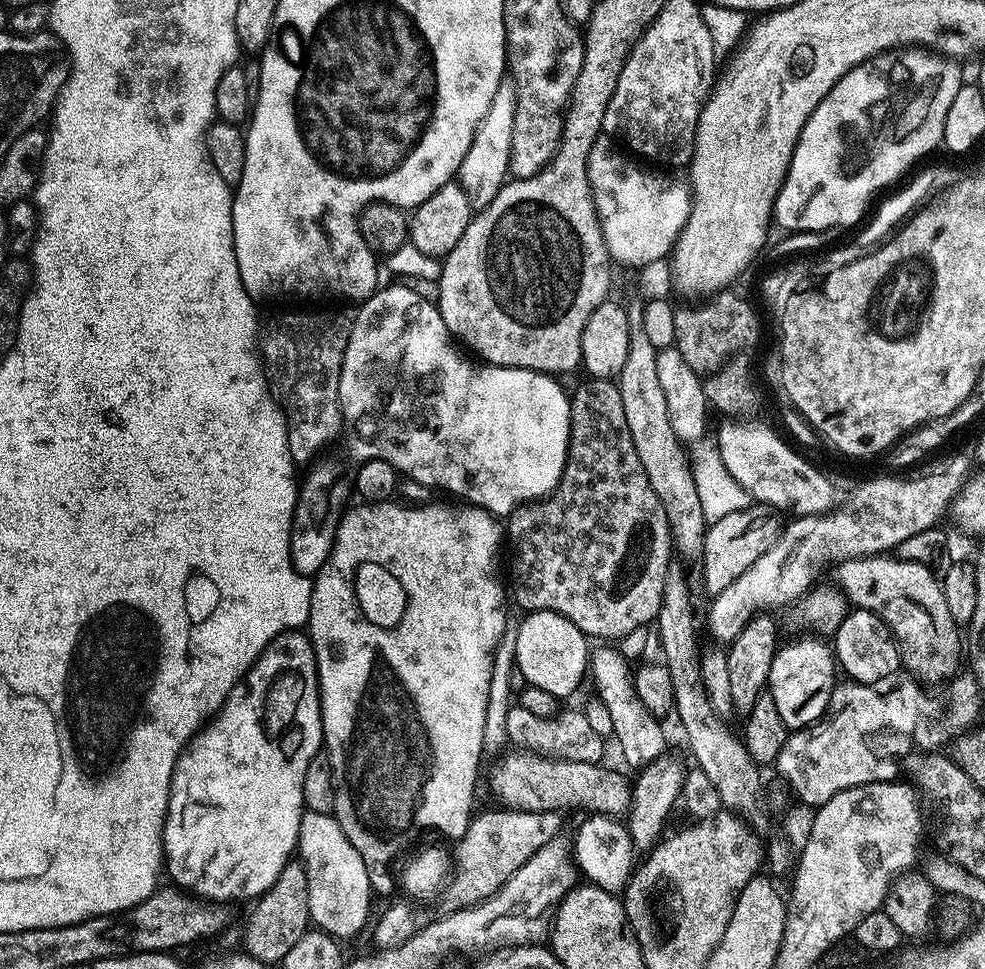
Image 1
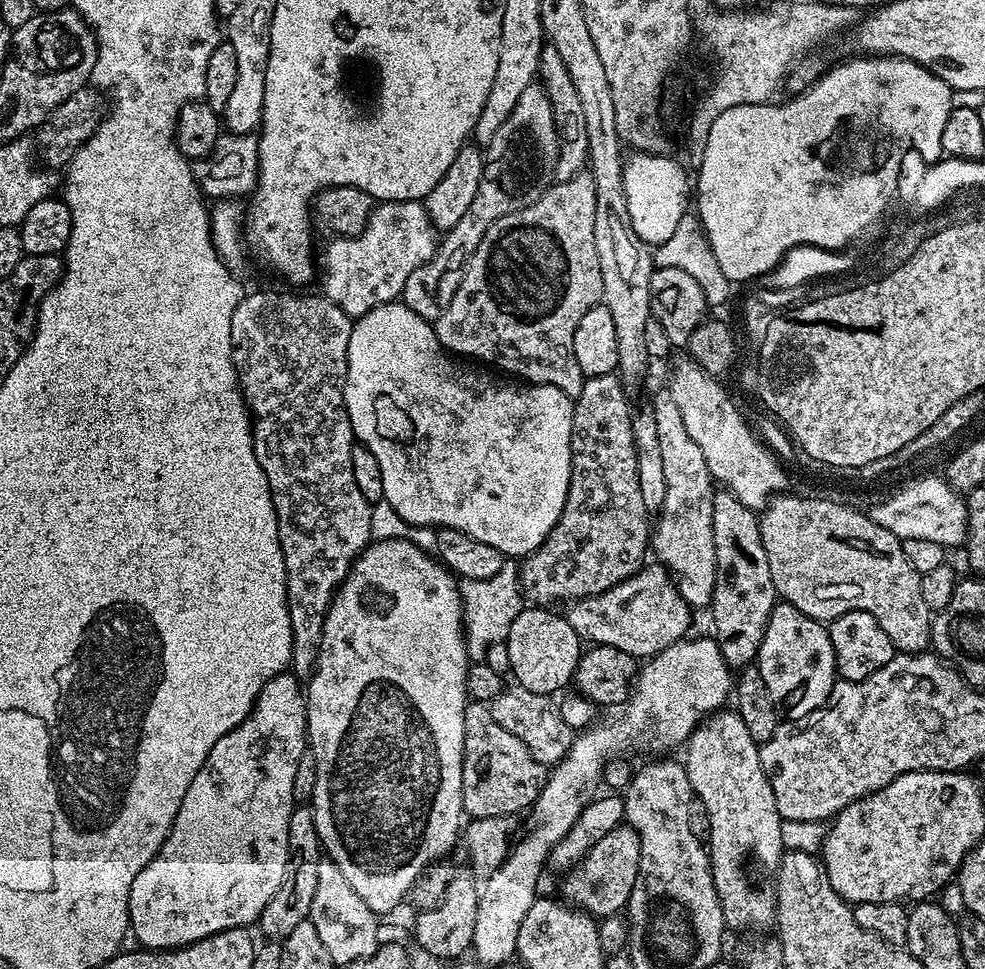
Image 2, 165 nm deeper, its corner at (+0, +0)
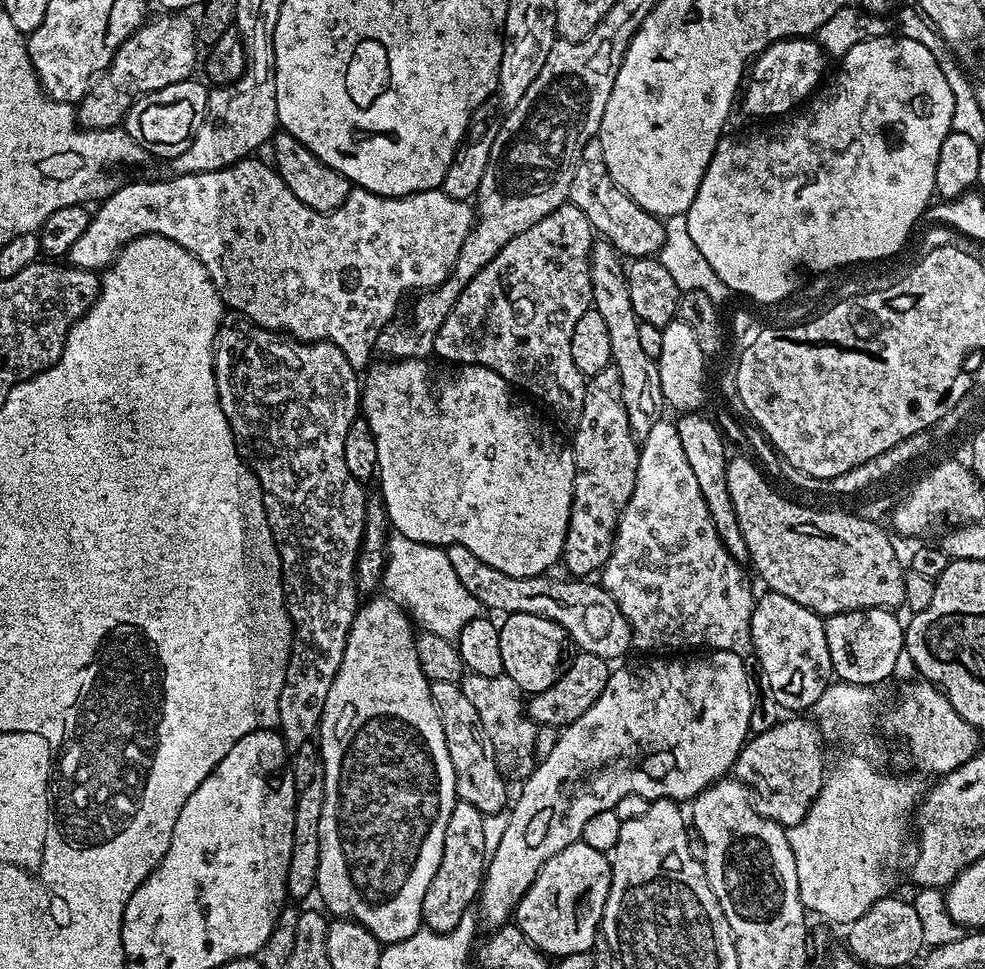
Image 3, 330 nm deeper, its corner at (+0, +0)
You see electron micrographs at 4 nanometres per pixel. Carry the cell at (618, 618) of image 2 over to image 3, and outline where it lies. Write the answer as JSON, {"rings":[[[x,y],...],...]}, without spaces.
{"rings":[[[447,545],[448,561],[454,566],[454,574],[458,574],[458,582],[478,598],[485,609],[493,608],[499,614],[538,614],[538,618],[546,618],[558,626],[562,626],[565,637],[572,640],[581,652],[598,654],[598,658],[616,662],[619,656],[633,647],[632,627],[618,610],[618,602],[599,583],[589,582],[584,578],[563,578],[555,580],[552,574],[543,576],[511,576],[502,574],[502,570],[494,570],[478,554],[470,554],[466,546]]]}

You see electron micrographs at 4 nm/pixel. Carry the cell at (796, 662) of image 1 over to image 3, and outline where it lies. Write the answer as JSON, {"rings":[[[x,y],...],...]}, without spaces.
{"rings":[[[765,591],[764,597],[757,599],[752,606],[752,617],[748,623],[748,632],[752,636],[752,644],[756,647],[755,663],[766,674],[766,682],[770,682],[770,690],[774,690],[774,698],[778,698],[781,709],[792,714],[800,714],[803,708],[811,709],[822,698],[833,679],[830,650],[826,646],[826,630],[824,620],[811,612],[806,606],[798,606],[794,598],[786,598],[786,594]]]}

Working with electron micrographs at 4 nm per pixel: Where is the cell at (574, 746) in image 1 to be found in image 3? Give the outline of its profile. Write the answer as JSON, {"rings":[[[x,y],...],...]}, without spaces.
{"rings":[[[477,672],[465,675],[459,681],[462,694],[470,698],[470,706],[484,727],[486,738],[494,750],[494,762],[505,781],[523,782],[535,770],[538,763],[535,754],[535,734],[537,725],[533,724],[526,711],[526,700],[520,687],[509,676],[483,676]]]}

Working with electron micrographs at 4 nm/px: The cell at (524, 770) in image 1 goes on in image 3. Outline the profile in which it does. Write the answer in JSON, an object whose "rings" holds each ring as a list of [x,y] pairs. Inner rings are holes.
{"rings":[[[433,680],[430,687],[432,701],[440,715],[446,750],[450,754],[450,762],[453,766],[457,797],[470,802],[470,806],[474,806],[474,810],[485,814],[504,812],[509,803],[509,785],[501,776],[494,762],[494,750],[486,738],[484,727],[480,725],[480,719],[474,706],[470,706],[470,698],[466,698],[466,694],[462,694],[459,683],[451,684]],[[504,803],[506,803],[505,806]]]}

